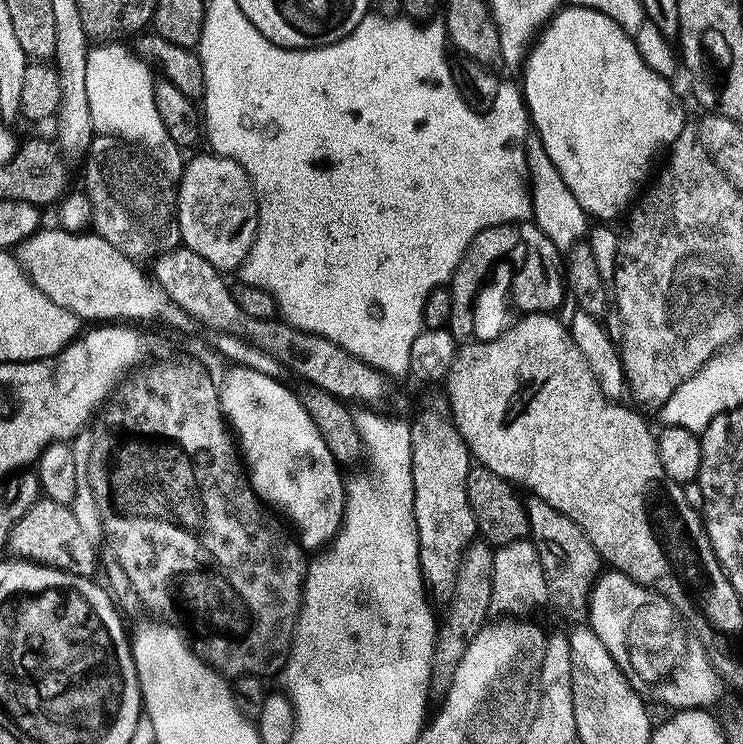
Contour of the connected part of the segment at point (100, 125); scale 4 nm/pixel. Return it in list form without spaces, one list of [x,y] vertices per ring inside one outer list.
[[[100,42],[89,47],[86,58],[86,91],[90,102],[90,118],[97,133],[119,136],[121,140],[145,144],[160,151],[158,164],[169,177],[176,178],[186,163],[182,150],[166,134],[154,98],[153,69],[139,59],[131,47],[123,48],[120,42]]]

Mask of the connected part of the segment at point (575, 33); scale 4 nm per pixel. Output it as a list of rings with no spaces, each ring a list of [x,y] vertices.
[[[571,6],[561,7],[552,19],[540,29],[538,35],[531,41],[530,47],[527,49],[522,61],[523,68],[524,94],[522,94],[522,100],[528,109],[531,127],[534,129],[535,135],[540,136],[546,154],[549,155],[550,160],[557,168],[558,174],[562,176],[566,186],[569,187],[570,192],[574,194],[574,198],[578,200],[589,217],[595,218],[597,216],[597,221],[612,222],[615,216],[622,215],[621,217],[623,217],[633,207],[634,201],[641,195],[645,185],[649,183],[650,177],[657,167],[656,159],[660,155],[661,159],[675,144],[676,139],[686,130],[684,108],[680,105],[680,100],[676,97],[671,82],[668,81],[671,79],[667,75],[650,70],[650,66],[646,66],[646,62],[642,62],[642,56],[638,54],[636,49],[635,39],[625,32],[622,26],[618,26],[618,22],[606,18],[606,14],[598,14],[598,10]]]

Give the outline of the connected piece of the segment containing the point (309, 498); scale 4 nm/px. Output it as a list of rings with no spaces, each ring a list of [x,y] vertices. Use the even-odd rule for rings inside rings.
[[[232,366],[227,370],[224,381],[218,384],[220,405],[238,441],[252,489],[265,504],[288,515],[300,527],[301,548],[323,549],[336,539],[344,521],[346,480],[340,477],[341,465],[330,454],[299,395],[292,393],[283,379],[275,380],[249,368]]]

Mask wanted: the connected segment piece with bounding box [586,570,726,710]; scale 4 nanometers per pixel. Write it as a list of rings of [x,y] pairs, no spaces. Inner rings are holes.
[[[604,570],[597,576],[592,586],[592,594],[588,597],[588,609],[587,623],[594,634],[602,640],[603,646],[609,650],[622,674],[629,680],[630,686],[645,702],[669,704],[669,709],[672,710],[708,708],[723,694],[725,681],[717,672],[712,659],[708,657],[704,643],[700,641],[696,631],[688,625],[683,614],[662,594],[634,582],[634,578],[626,574]]]

